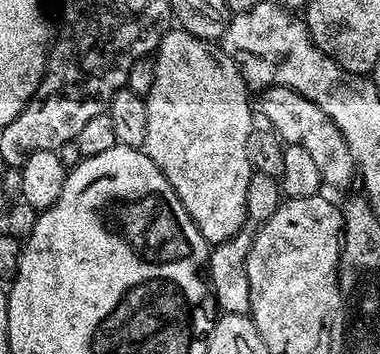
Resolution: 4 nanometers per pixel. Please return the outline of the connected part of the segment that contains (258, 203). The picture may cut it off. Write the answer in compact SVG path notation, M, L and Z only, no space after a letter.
M253 170L250 177L250 185L246 189L246 209L248 217L238 229L234 237L215 244L208 252L206 264L206 279L210 284L212 296L216 299L217 308L225 315L248 315L251 312L250 305L250 277L246 277L246 261L256 239L256 232L260 226L280 208L282 192L280 180L274 177L266 177L266 173Z

